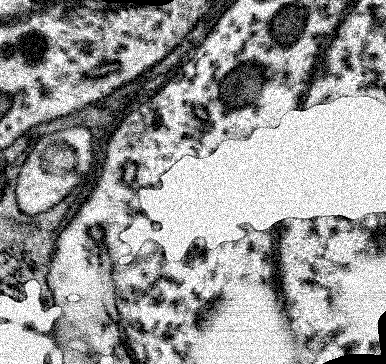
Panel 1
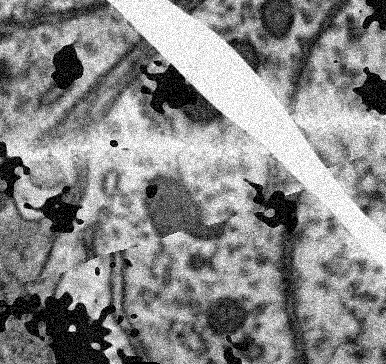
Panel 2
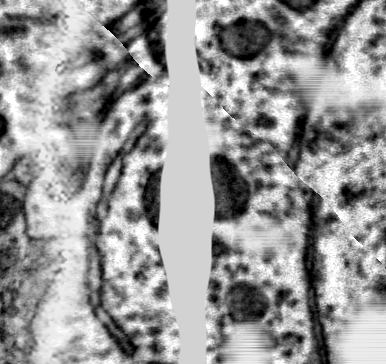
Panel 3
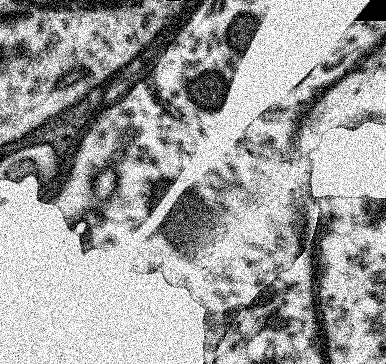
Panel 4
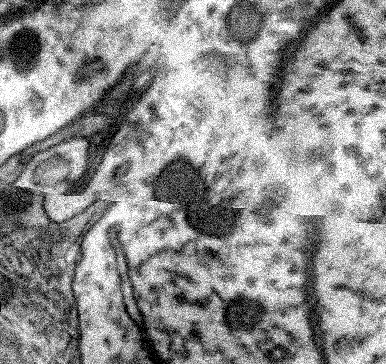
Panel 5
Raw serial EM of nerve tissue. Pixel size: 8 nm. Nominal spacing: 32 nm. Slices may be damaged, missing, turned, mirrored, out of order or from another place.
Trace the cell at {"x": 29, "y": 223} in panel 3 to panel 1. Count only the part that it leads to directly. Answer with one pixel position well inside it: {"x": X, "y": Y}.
{"x": 55, "y": 165}

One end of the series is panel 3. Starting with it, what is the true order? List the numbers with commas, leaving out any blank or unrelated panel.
3, 4, 2, 1, 5

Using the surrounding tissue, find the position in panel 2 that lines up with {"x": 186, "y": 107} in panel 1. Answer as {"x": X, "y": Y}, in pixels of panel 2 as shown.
{"x": 147, "y": 120}

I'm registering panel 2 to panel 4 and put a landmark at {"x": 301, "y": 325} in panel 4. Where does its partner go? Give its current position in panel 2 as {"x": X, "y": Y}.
{"x": 276, "y": 352}

